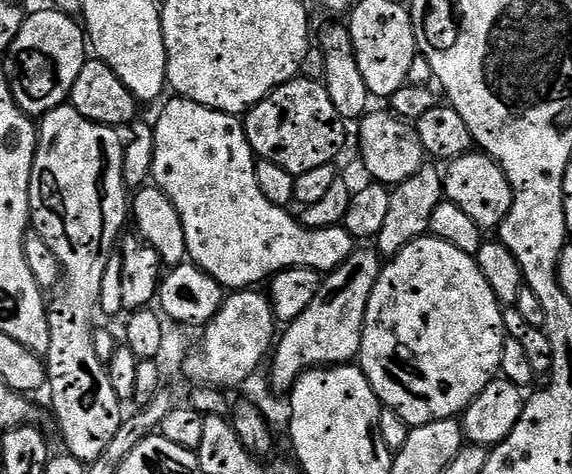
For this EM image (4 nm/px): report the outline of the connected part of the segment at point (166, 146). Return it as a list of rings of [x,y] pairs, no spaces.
[[[172,99],[172,102],[160,113],[160,118],[156,121],[156,134],[152,137],[152,177],[157,189],[163,191],[174,203],[178,215],[182,219],[182,227],[186,231],[186,247],[188,248],[188,257],[199,267],[203,273],[210,275],[223,285],[225,290],[239,291],[249,287],[259,286],[259,281],[267,282],[273,275],[280,273],[283,269],[314,269],[321,275],[327,275],[341,265],[345,259],[354,251],[354,239],[344,229],[343,224],[325,229],[307,229],[299,220],[296,221],[288,214],[289,210],[282,205],[270,203],[262,191],[258,191],[258,179],[256,178],[257,158],[254,156],[248,136],[244,130],[243,120],[239,116],[214,111],[210,107],[202,107],[193,101],[183,99]]]

